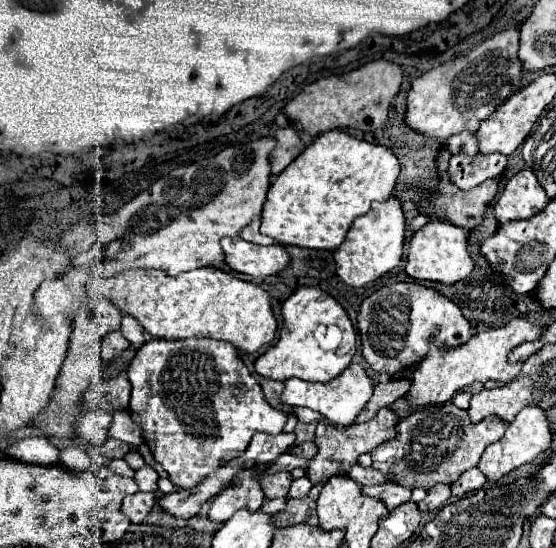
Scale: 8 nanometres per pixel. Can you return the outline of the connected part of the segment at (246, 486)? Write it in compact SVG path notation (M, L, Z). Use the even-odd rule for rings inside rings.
M241 471L234 476L232 483L225 491L221 491L207 511L207 517L215 523L225 523L235 511L249 509L257 511L263 505L263 491L257 478L251 471Z

